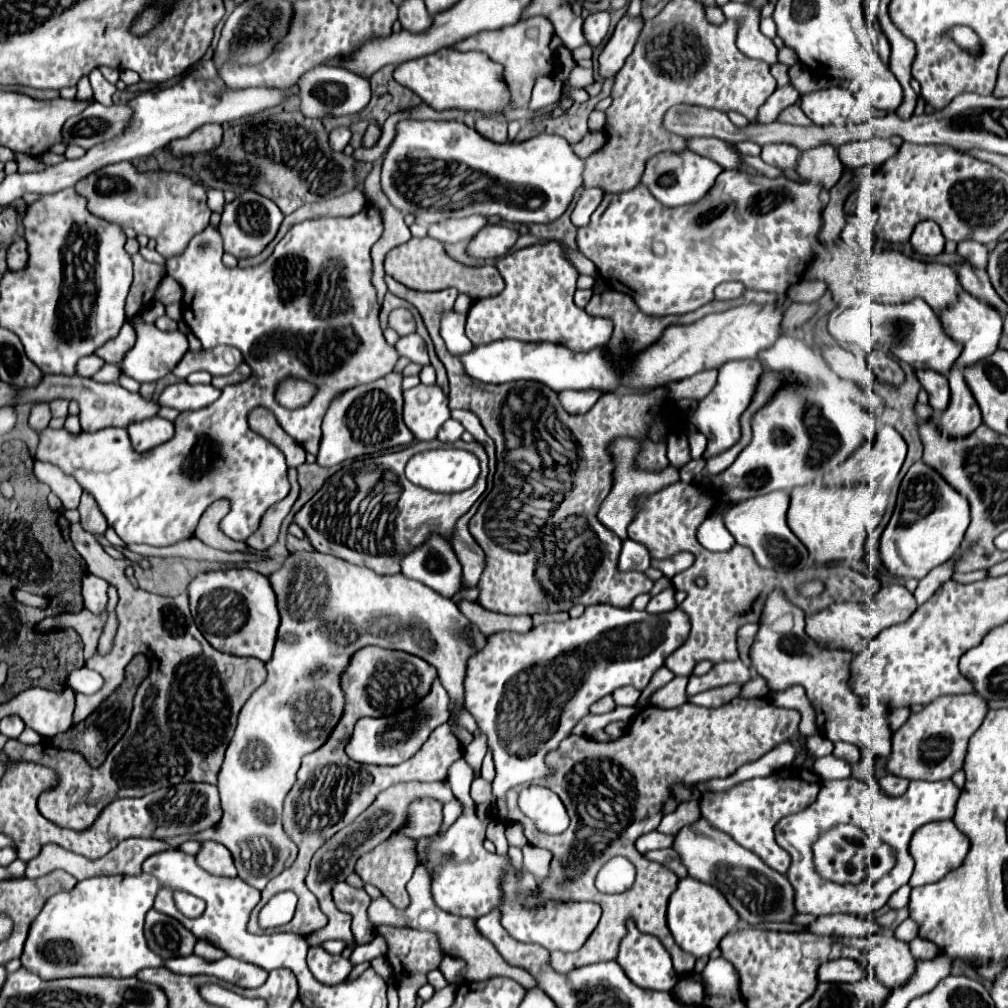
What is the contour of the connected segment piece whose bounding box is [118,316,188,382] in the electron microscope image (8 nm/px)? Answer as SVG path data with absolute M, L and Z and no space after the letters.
M140 316L136 320L132 320L132 324L136 328L138 340L136 340L134 348L128 350L128 354L124 356L124 360L118 366L120 366L122 374L126 374L126 376L130 376L130 378L134 378L138 382L158 382L168 372L172 372L174 366L180 362L180 358L186 354L186 350L188 350L186 334L182 334L180 330L174 330L174 332L156 330L156 326L144 324L140 320Z

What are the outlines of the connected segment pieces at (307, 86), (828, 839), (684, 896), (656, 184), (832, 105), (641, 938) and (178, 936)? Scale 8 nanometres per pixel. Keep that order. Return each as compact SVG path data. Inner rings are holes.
M318 66L316 70L306 72L298 80L300 112L304 116L346 116L360 112L370 100L370 84L366 78L340 68L340 66Z
M854 824L832 826L824 834L820 834L812 850L814 850L816 872L824 880L830 880L836 884L860 884L866 878L876 882L884 874L888 874L888 870L892 870L892 866L896 864L896 854L892 854L892 846L888 846L886 842L880 842L876 834L866 834Z
M690 876L682 878L678 882L676 892L670 896L666 918L668 918L668 928L670 928L676 944L684 952L688 952L696 958L708 956L718 946L718 942L736 928L736 924L740 920L736 910L724 898L724 894L720 894L720 890L716 890L714 886L704 884L700 880L694 880Z
M660 152L648 160L648 166L642 174L642 184L648 186L652 196L664 204L664 206L686 206L698 202L716 182L716 176L722 172L722 168L712 162L710 158L704 158L696 152Z
M826 88L802 96L800 108L818 126L828 126L836 118L846 118L854 96L844 88Z
M630 930L626 934L620 944L616 962L622 966L626 976L640 988L670 992L680 980L662 942L638 930Z
M154 908L146 914L144 934L148 946L164 960L194 954L194 946L198 942L178 920L156 912Z

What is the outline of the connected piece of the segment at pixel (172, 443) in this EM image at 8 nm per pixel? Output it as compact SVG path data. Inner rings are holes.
M370 202L368 210L362 210L350 218L318 218L300 222L292 230L288 230L270 258L262 264L250 268L228 268L222 264L224 248L220 232L216 226L208 224L206 230L202 230L188 242L182 254L166 260L168 276L172 276L184 288L182 316L202 347L210 349L227 345L228 342L230 346L238 348L244 354L246 364L256 370L254 378L224 388L222 396L208 408L182 412L174 422L174 438L164 442L164 446L156 446L144 454L132 450L128 432L124 428L104 428L94 434L82 432L78 436L68 434L64 428L46 428L44 432L40 432L36 458L52 462L54 466L60 466L66 474L74 476L80 486L94 496L108 524L126 544L170 546L186 540L194 536L204 510L220 498L230 500L230 512L220 522L220 530L232 540L248 540L258 530L266 510L284 500L290 492L284 454L248 426L248 414L258 406L268 408L288 436L292 436L306 452L318 454L318 444L322 438L322 418L332 400L342 390L354 388L356 384L368 384L390 374L398 360L396 350L388 346L382 336L378 324L376 290L370 282L370 248L378 242L382 232L382 212ZM202 242L208 244L206 250L200 250ZM288 378L300 378L316 384L314 398L298 410L288 410L276 402L276 388Z

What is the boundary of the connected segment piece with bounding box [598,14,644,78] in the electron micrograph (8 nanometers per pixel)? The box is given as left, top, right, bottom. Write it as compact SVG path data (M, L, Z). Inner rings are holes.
M622 16L622 20L616 24L616 30L612 34L612 38L608 40L608 44L604 46L602 54L600 54L600 74L604 78L614 76L626 62L626 58L630 56L630 52L634 50L634 44L640 38L644 26L644 18L642 16Z

